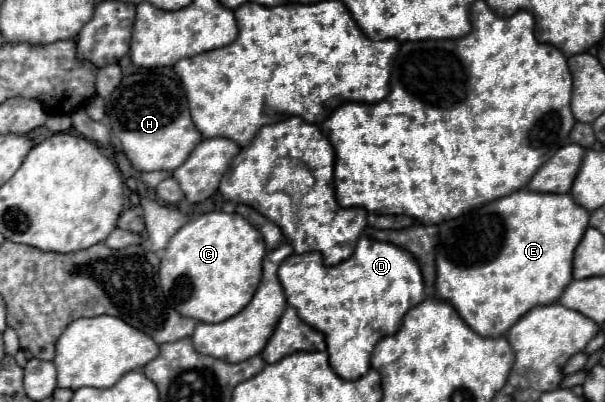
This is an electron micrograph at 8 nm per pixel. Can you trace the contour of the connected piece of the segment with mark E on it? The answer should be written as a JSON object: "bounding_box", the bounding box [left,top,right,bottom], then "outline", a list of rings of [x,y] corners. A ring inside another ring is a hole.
{"bounding_box":[435,191,589,337],"outline":[[[515,191],[469,211],[459,219],[439,225],[435,297],[449,301],[461,319],[483,337],[505,335],[529,309],[559,301],[573,279],[573,253],[589,227],[589,211],[573,201],[569,193]]]}

